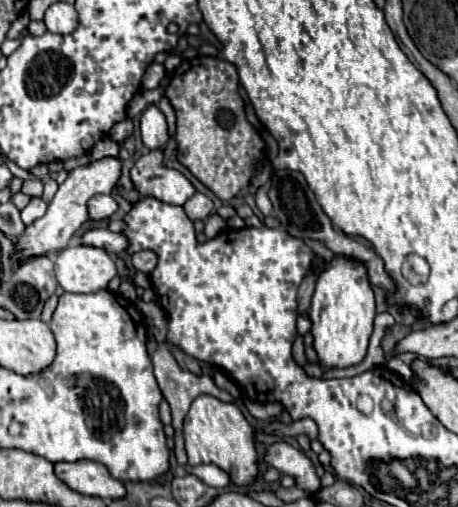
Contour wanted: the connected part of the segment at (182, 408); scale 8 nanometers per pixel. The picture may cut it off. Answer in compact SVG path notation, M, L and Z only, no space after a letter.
M163 342L157 344L157 350L155 350L155 354L153 354L153 366L155 366L157 384L159 384L161 392L163 392L163 398L169 402L171 414L173 414L173 428L175 428L175 458L177 458L177 464L179 464L181 468L185 468L185 466L187 466L187 454L185 454L185 448L183 448L183 434L181 434L181 426L183 426L183 424L181 424L181 420L187 416L191 402L193 402L201 392L203 392L203 394L213 394L213 396L217 396L219 400L225 400L225 402L237 402L237 398L233 398L229 392L217 388L215 382L213 382L209 376L205 376L205 374L203 374L201 378L197 378L197 376L193 376L191 372L183 372L183 370L179 368L179 364L175 362L173 354L169 352L169 348L167 348Z

